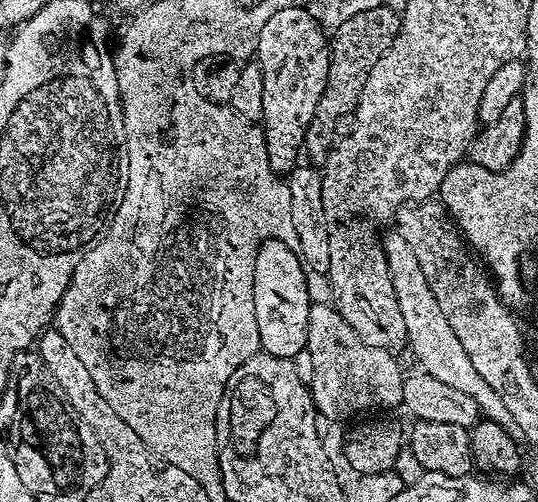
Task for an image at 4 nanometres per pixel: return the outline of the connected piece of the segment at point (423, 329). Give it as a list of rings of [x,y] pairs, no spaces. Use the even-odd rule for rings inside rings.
[[[386,232],[382,238],[388,275],[395,290],[399,311],[403,316],[407,347],[415,355],[420,364],[418,366],[422,372],[431,375],[433,379],[438,379],[439,383],[444,383],[447,387],[452,387],[455,391],[462,391],[463,394],[470,396],[477,403],[480,414],[486,420],[499,424],[499,427],[502,427],[507,435],[513,431],[520,431],[520,426],[512,418],[511,411],[504,406],[503,399],[480,378],[479,371],[472,366],[467,351],[460,344],[460,340],[456,338],[451,323],[440,310],[439,303],[436,302],[435,295],[432,294],[431,287],[428,286],[427,279],[424,278],[423,271],[420,270],[420,264],[417,262],[415,254],[412,253],[411,247],[408,246],[401,233],[389,232]]]

